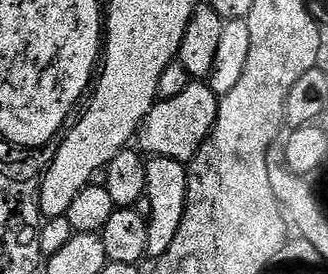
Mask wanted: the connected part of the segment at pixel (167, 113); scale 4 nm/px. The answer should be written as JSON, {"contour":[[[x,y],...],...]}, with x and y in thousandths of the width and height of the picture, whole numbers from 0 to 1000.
{"contour":[[[613,288],[579,303],[570,332],[534,347],[534,361],[482,365],[418,474],[412,515],[427,555],[454,573],[534,580],[567,595],[585,588],[655,464],[665,380],[668,358],[649,343],[634,303]]]}

